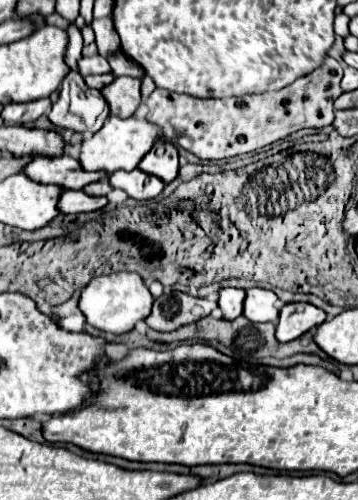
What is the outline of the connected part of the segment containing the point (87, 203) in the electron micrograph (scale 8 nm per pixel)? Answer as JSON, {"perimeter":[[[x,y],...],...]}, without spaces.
{"perimeter":[[[68,190],[68,192],[62,192],[60,194],[60,200],[58,200],[58,210],[62,214],[80,214],[80,212],[94,212],[94,210],[100,210],[106,206],[106,198],[100,196],[88,196],[84,194],[82,190]]]}

